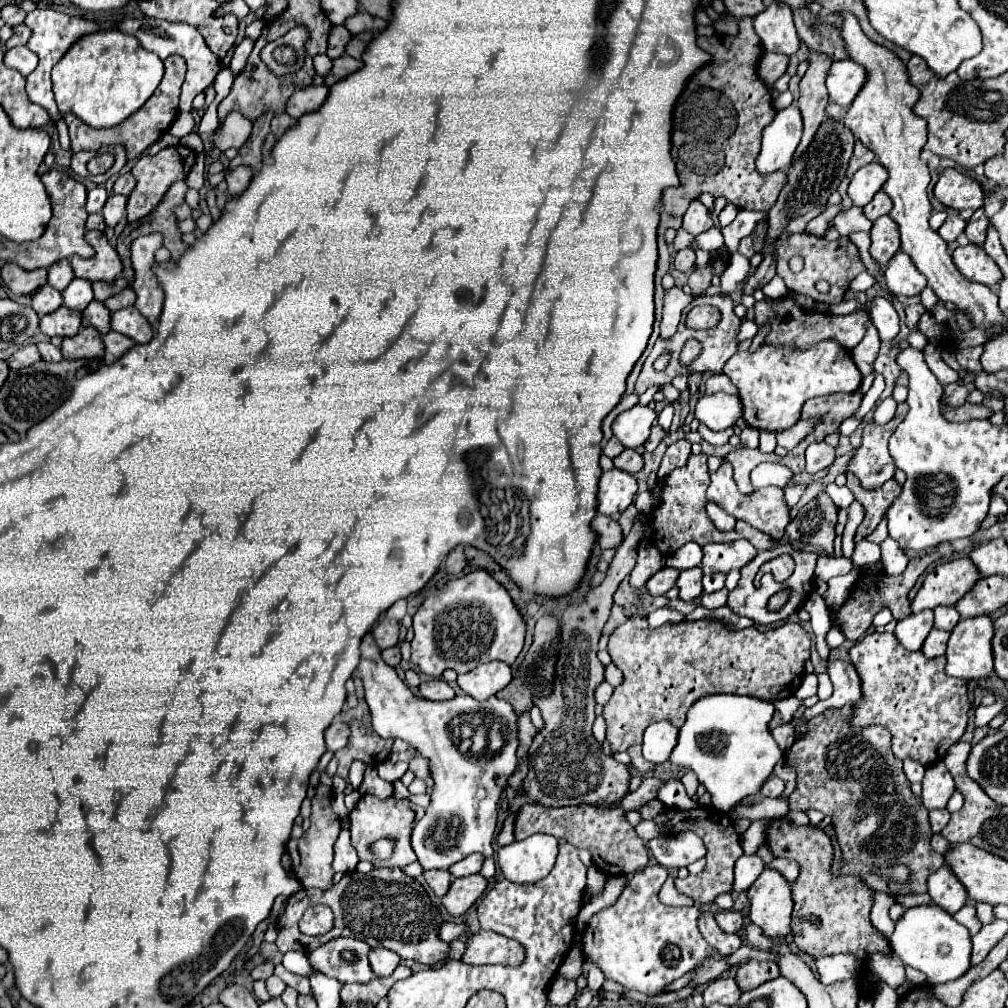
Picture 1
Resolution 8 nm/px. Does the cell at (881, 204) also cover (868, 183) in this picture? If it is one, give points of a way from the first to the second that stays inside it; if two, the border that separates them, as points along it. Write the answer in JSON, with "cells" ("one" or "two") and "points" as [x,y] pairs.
{"cells":"two","points":[[862,209],[863,206],[869,204],[869,202],[873,199],[873,196],[875,196],[875,194],[877,194],[877,192],[881,190]]}

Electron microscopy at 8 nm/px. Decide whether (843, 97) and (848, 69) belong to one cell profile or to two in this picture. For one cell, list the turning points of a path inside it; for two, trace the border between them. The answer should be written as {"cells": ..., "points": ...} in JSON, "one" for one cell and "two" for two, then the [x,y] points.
{"cells":"one","points":[[841,85]]}

